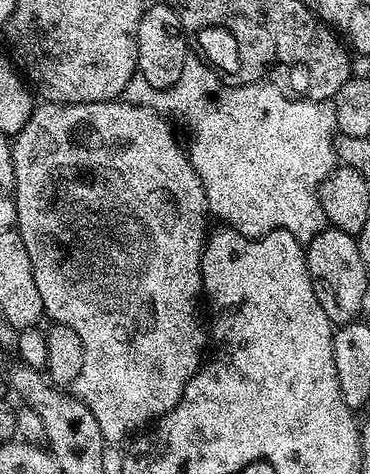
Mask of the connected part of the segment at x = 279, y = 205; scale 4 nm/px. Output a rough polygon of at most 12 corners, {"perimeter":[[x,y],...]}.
{"perimeter":[[228,83],[170,89],[208,210],[246,237],[325,225],[331,101]]}

